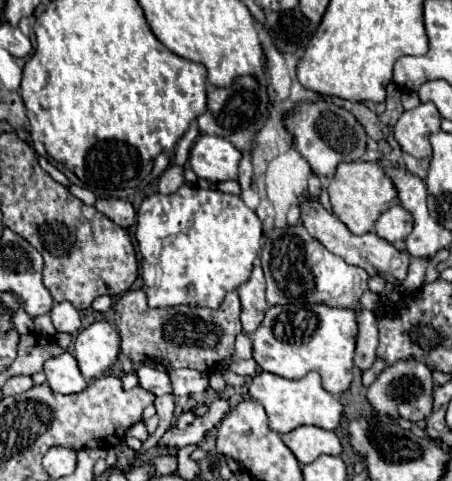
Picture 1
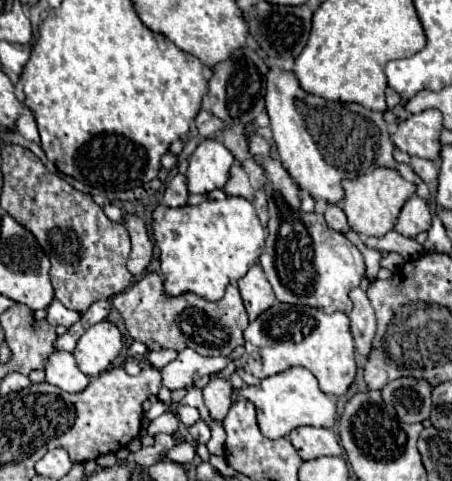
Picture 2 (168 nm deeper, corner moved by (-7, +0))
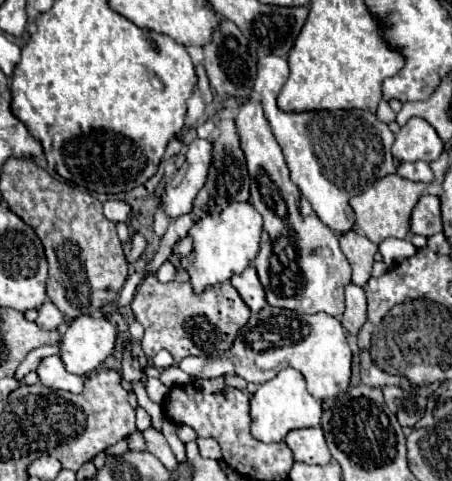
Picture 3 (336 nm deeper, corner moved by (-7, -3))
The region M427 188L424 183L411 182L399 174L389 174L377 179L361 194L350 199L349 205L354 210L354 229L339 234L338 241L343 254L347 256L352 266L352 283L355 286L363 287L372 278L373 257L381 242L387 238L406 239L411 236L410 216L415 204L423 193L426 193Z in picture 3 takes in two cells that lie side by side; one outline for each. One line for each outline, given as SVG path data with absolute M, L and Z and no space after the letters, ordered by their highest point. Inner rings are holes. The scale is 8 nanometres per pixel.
M389 174L377 179L361 194L353 196L349 201L349 205L354 210L354 230L377 245L387 238L409 238L411 236L410 216L415 204L423 193L426 193L427 188L424 183L411 182L400 177L399 174Z
M351 229L347 233L339 234L340 248L347 256L352 266L352 283L363 287L372 278L373 257L378 251L378 245Z

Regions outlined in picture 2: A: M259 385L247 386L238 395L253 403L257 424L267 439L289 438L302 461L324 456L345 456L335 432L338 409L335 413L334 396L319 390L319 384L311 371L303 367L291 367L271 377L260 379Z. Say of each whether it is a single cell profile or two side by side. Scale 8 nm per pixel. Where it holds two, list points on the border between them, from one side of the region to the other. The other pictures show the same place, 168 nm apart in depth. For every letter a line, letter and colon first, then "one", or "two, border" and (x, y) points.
A: two, border (334, 428), (301, 425), (297, 426), (288, 436)

